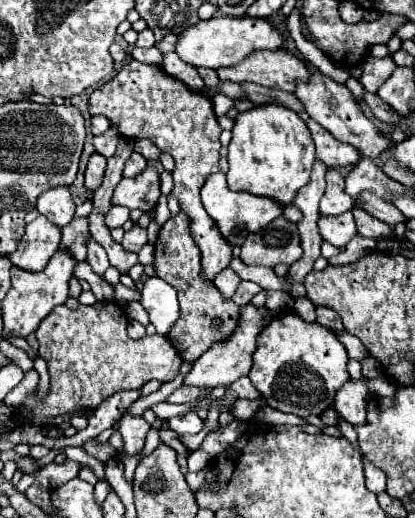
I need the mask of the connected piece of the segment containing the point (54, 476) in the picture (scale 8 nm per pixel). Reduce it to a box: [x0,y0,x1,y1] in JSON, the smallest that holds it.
[16,460,82,492]

